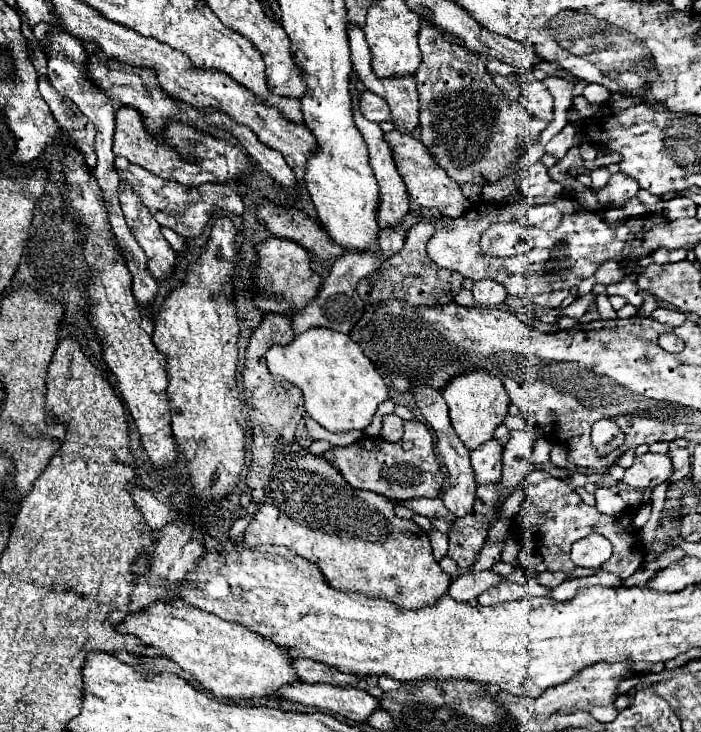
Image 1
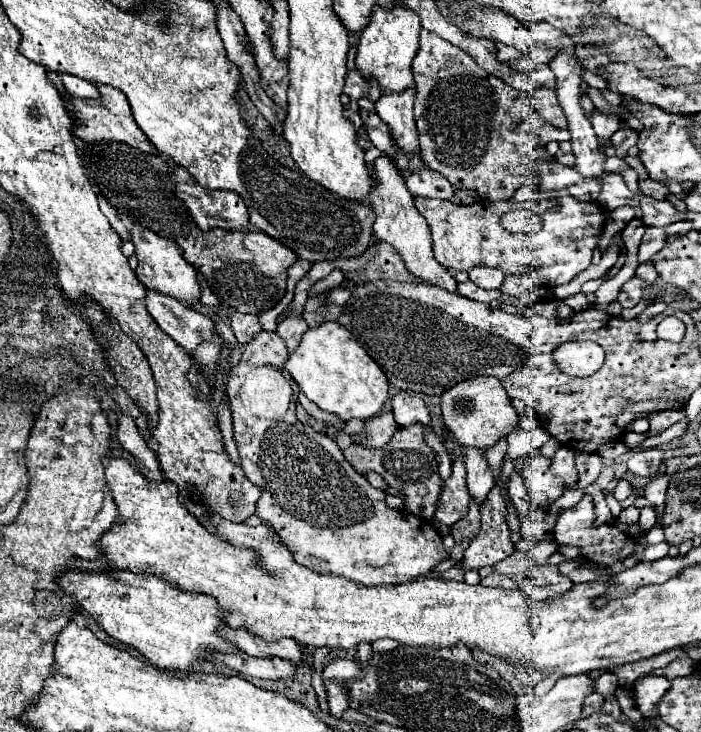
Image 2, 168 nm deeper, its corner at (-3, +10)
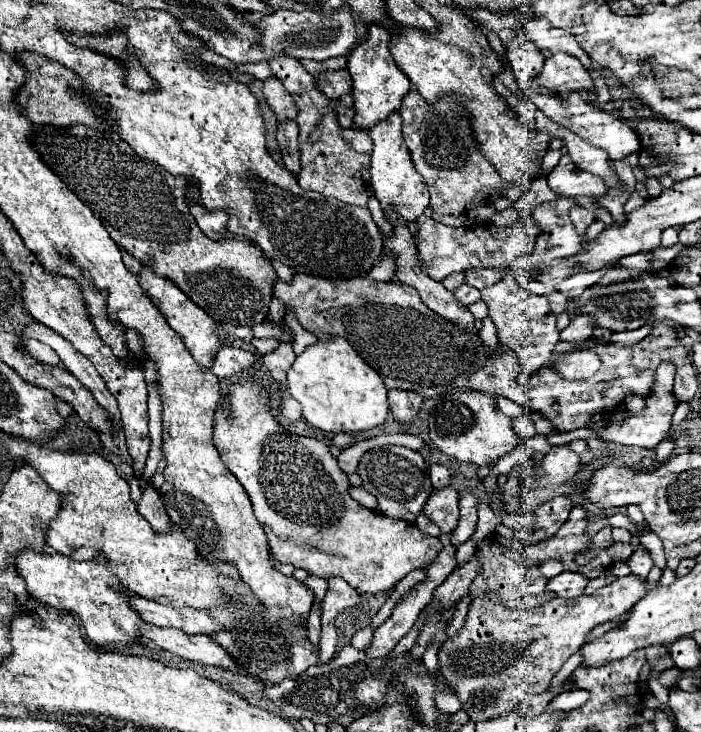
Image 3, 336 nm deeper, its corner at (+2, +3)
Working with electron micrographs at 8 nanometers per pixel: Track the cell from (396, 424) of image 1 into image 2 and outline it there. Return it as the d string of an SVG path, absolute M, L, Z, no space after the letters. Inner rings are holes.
M381 412L367 420L365 430L359 436L353 436L353 440L367 448L381 448L383 444L387 444L387 440L391 440L397 428L399 426L395 424L393 412Z

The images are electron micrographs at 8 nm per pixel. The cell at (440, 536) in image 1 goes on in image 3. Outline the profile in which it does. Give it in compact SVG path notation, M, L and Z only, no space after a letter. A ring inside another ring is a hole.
M454 487L434 491L422 513L432 523L436 523L442 533L454 531L458 523L458 493L454 491Z

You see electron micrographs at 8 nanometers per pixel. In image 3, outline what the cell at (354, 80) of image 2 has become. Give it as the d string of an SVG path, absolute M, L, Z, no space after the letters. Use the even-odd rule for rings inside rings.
M348 69L338 71L324 71L316 77L316 87L328 97L328 99L340 99L342 95L352 91L352 77Z

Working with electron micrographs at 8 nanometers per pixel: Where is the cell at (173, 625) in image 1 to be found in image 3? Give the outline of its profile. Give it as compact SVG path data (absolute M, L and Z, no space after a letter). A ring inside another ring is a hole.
M20 551L16 557L16 571L26 581L26 589L34 599L74 613L82 621L92 643L100 647L108 643L126 647L128 643L140 639L138 627L144 623L138 613L126 605L128 597L118 591L120 581L110 573L108 561L104 557L98 557L96 561L74 561L60 553Z

